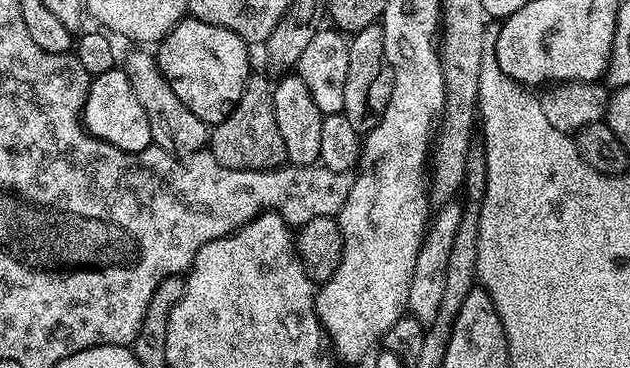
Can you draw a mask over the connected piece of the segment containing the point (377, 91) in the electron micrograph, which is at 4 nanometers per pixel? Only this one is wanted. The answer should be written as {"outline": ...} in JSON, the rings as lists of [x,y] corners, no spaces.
{"outline":[[[379,22],[369,24],[369,28],[361,28],[350,35],[349,76],[345,76],[345,104],[343,115],[357,128],[361,136],[365,136],[381,120],[385,108],[389,104],[389,96],[393,92],[393,68],[387,63],[385,56],[385,36]]]}

